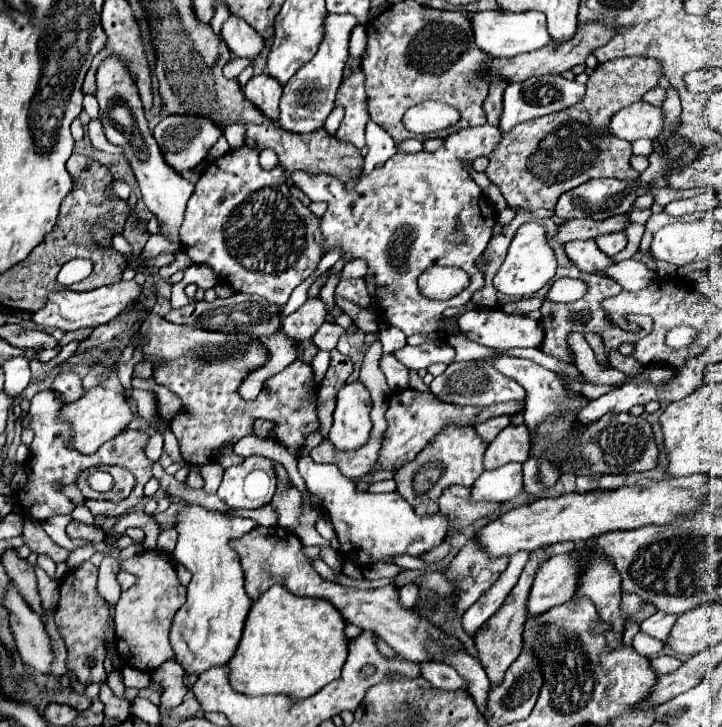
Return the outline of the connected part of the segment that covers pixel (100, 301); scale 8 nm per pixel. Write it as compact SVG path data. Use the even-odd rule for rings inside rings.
M118 281L88 293L76 293L68 289L52 291L46 297L46 305L36 313L32 313L32 321L40 329L62 329L62 331L76 331L80 327L98 327L112 321L116 315L120 315L122 309L128 303L136 301L138 295L140 295L140 285L136 285L134 281Z

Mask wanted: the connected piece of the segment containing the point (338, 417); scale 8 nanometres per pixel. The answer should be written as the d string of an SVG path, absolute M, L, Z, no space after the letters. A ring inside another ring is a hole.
M360 381L346 383L338 391L330 441L340 451L352 451L354 447L362 447L362 443L366 443L372 429L372 421L368 417L370 409L370 393Z

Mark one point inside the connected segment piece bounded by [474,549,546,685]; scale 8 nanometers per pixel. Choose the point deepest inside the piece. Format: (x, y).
(499, 642)

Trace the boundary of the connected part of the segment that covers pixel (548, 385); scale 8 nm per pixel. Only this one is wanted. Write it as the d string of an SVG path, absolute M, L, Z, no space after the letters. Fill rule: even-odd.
M494 353L488 357L488 363L500 371L506 377L516 379L524 389L526 389L526 409L524 409L524 421L530 429L530 433L536 431L538 423L542 423L548 415L554 413L578 413L582 407L586 407L588 399L584 399L578 393L570 393L566 389L566 383L562 383L562 379L558 379L558 375L530 359L520 359L520 357L510 357L510 355L502 355L502 353Z

